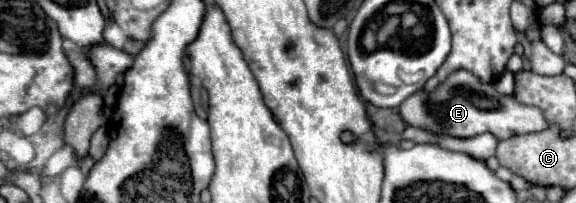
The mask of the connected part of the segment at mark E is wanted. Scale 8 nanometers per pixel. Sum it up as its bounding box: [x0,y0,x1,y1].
[398,69,546,139]

